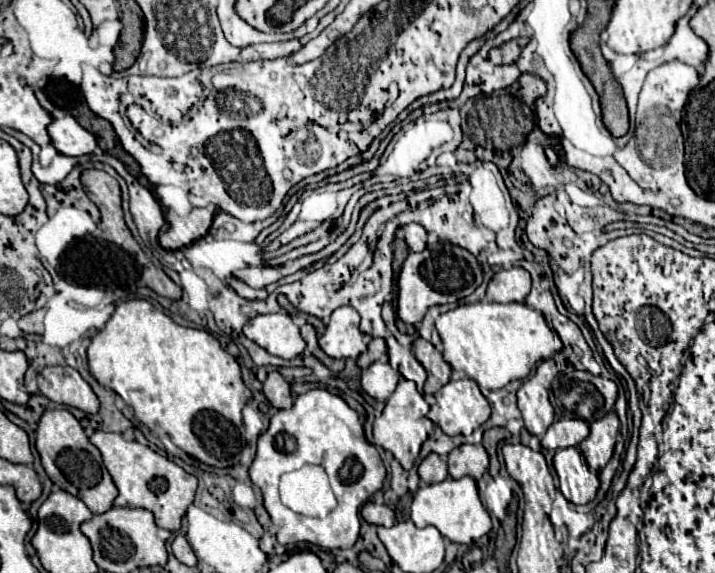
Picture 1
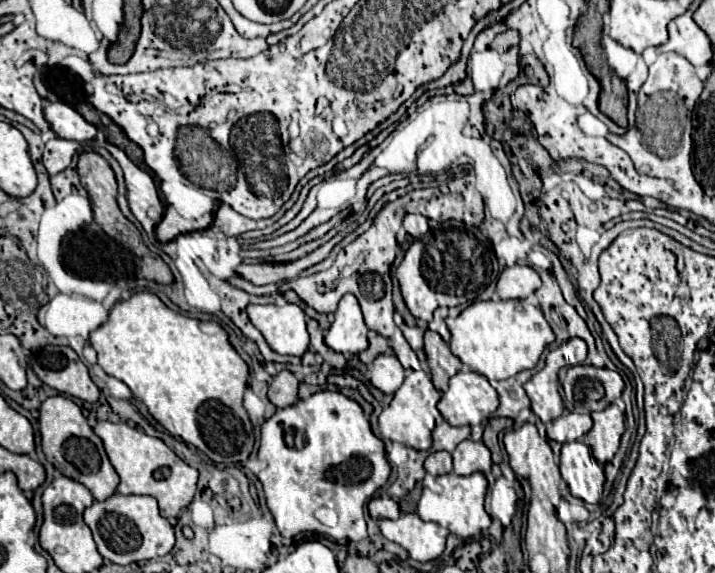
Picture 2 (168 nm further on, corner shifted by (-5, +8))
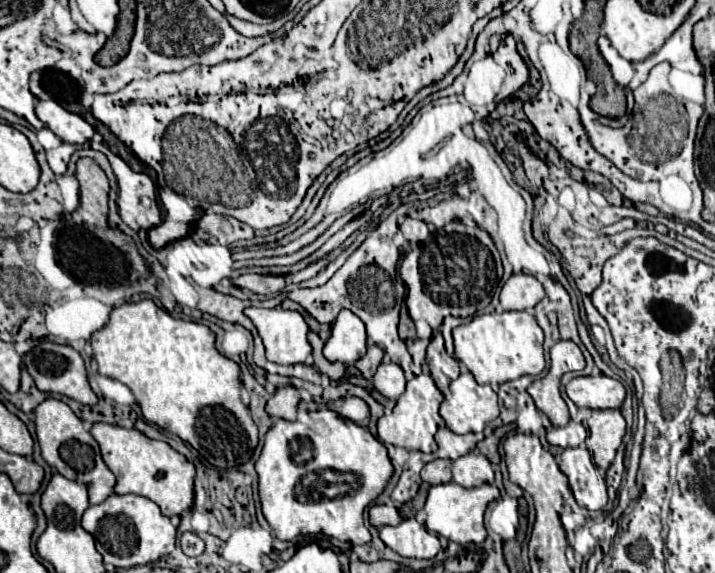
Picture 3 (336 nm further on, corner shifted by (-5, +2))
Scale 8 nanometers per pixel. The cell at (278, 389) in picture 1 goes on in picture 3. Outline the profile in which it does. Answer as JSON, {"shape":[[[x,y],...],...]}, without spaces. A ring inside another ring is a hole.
{"shape":[[[283,386],[277,388],[275,394],[267,400],[267,414],[271,418],[283,418],[283,420],[295,420],[297,418],[297,404],[301,396],[295,386]]]}

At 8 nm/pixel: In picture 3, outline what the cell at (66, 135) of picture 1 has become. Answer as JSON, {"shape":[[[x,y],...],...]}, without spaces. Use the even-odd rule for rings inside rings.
{"shape":[[[39,100],[35,106],[37,118],[63,142],[69,144],[85,144],[93,138],[95,130],[89,122],[85,122],[81,116],[67,112],[63,106],[59,106],[55,100]]]}

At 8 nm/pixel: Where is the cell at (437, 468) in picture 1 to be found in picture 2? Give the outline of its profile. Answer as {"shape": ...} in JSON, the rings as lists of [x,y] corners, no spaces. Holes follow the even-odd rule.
{"shape":[[[431,452],[425,460],[425,470],[431,476],[441,476],[451,472],[451,454],[449,452]]]}

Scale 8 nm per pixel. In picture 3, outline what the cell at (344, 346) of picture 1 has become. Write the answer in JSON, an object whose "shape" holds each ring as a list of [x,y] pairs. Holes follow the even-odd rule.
{"shape":[[[341,310],[333,324],[329,340],[325,342],[323,354],[329,362],[349,364],[365,354],[367,350],[365,340],[367,334],[365,334],[363,320],[351,310]]]}

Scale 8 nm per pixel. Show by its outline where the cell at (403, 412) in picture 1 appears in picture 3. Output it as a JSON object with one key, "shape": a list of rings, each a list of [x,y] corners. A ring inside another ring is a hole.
{"shape":[[[421,374],[421,376],[411,378],[407,382],[407,390],[397,400],[393,412],[389,416],[379,418],[379,422],[377,422],[379,440],[385,442],[385,444],[407,448],[407,450],[435,452],[438,446],[435,440],[433,440],[433,436],[435,436],[438,427],[437,422],[433,418],[441,418],[439,414],[441,402],[443,402],[443,394],[437,390],[437,386],[435,386],[431,376]]]}

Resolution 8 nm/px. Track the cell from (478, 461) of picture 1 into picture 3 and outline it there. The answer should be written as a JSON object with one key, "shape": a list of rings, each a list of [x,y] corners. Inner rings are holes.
{"shape":[[[469,452],[453,462],[453,482],[459,486],[473,488],[491,480],[493,480],[493,466],[479,452]]]}

